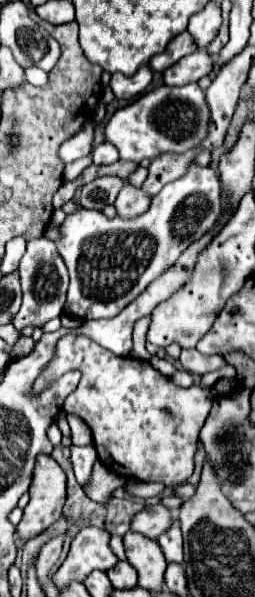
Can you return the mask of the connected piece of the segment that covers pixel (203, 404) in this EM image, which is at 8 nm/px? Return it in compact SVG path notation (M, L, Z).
M96 345L96 353L84 353L84 377L78 385L78 417L92 429L94 447L100 461L110 471L124 479L134 477L138 481L158 481L166 487L184 483L194 471L194 453L198 447L198 433L210 413L214 395L210 389L192 385L188 389L176 387L168 377L160 375L148 361L118 357L108 349Z

